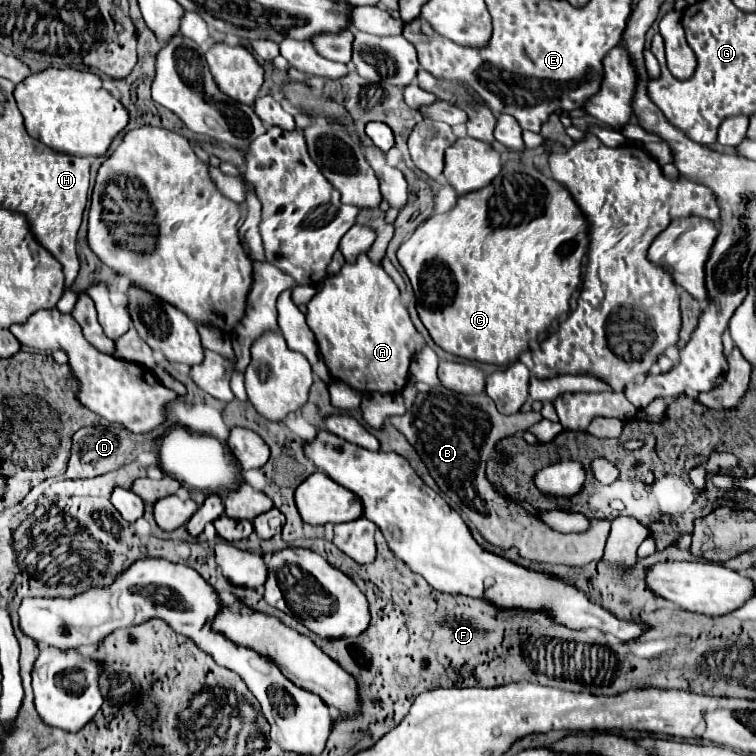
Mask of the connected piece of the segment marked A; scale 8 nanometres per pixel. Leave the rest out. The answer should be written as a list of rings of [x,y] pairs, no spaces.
[[[365,253],[359,255],[357,263],[345,263],[341,271],[329,277],[323,289],[315,293],[315,297],[307,303],[307,325],[315,335],[317,349],[323,355],[331,377],[337,381],[343,381],[359,393],[399,393],[407,385],[409,365],[417,351],[417,331],[393,279],[383,271],[383,267],[375,267]]]

